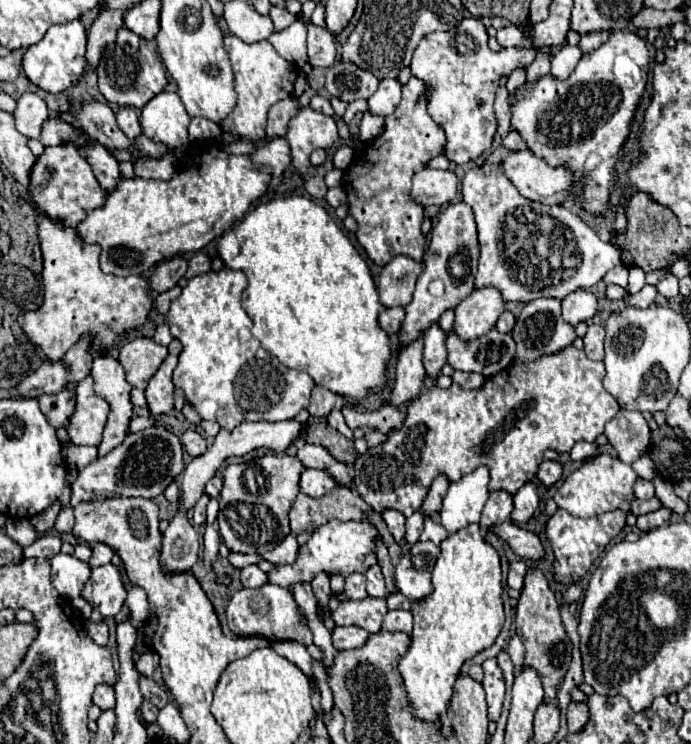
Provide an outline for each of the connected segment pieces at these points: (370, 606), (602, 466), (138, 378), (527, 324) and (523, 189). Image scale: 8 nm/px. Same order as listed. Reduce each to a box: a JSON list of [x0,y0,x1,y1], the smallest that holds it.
[[331,598,387,634],[553,454,637,518],[119,338,167,388],[511,298,577,364],[501,150,577,206]]

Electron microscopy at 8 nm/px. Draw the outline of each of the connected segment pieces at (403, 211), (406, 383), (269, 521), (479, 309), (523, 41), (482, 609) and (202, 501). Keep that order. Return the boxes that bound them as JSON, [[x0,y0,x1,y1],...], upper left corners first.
[[343,76,445,266],[389,338,425,406],[219,454,303,554],[451,288,505,342],[497,24,531,48],[399,524,503,722],[193,494,209,526]]

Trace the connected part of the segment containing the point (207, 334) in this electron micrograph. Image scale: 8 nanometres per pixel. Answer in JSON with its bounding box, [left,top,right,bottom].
[165,268,315,430]

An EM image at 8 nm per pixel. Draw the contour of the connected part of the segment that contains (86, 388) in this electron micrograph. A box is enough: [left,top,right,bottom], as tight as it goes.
[67,376,109,446]

